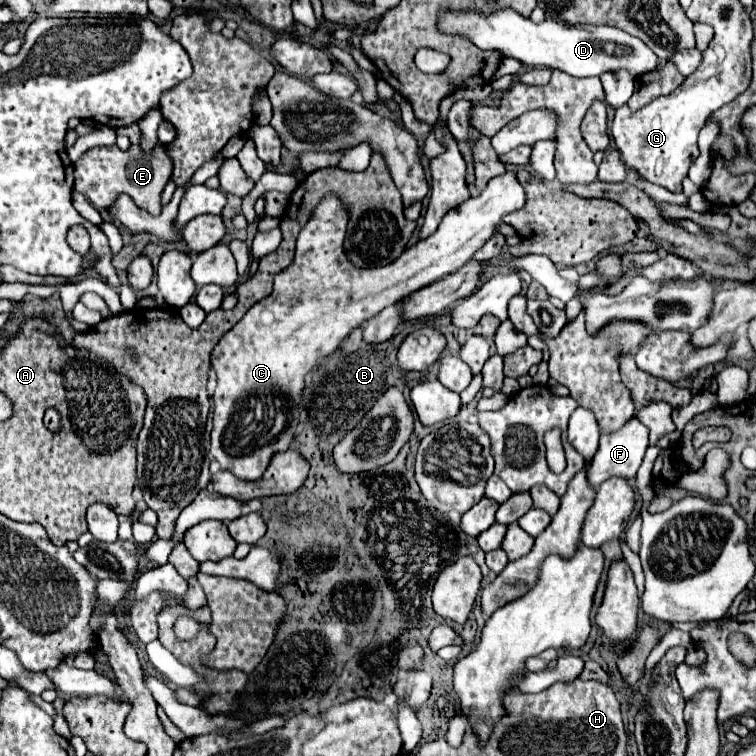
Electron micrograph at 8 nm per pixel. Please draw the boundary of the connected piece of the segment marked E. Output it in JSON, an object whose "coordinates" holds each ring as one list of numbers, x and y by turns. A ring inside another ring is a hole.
{"coordinates":[[141,132,127,134,131,140,129,150,119,150,113,146,97,146,87,150,75,164,75,190,89,198,89,202,99,210,109,210,119,194,127,194,141,210,157,216,161,212,161,192,171,178,173,160,167,154,167,146,157,142,151,154,141,150]]}

